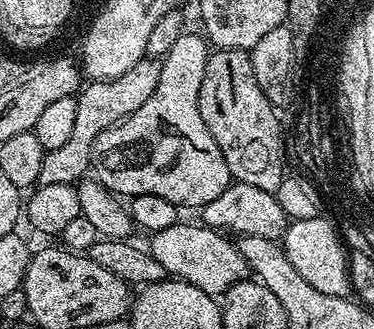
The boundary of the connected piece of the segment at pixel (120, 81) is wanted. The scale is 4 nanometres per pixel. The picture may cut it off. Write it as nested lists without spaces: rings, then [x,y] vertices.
[[[149,56],[140,59],[128,72],[120,72],[115,78],[100,78],[89,81],[76,96],[75,127],[71,138],[61,148],[47,151],[43,167],[38,177],[42,184],[74,184],[87,175],[91,167],[91,152],[95,146],[96,137],[109,126],[115,126],[122,119],[127,118],[136,108],[142,107],[152,97],[152,92],[160,84],[161,61]]]

